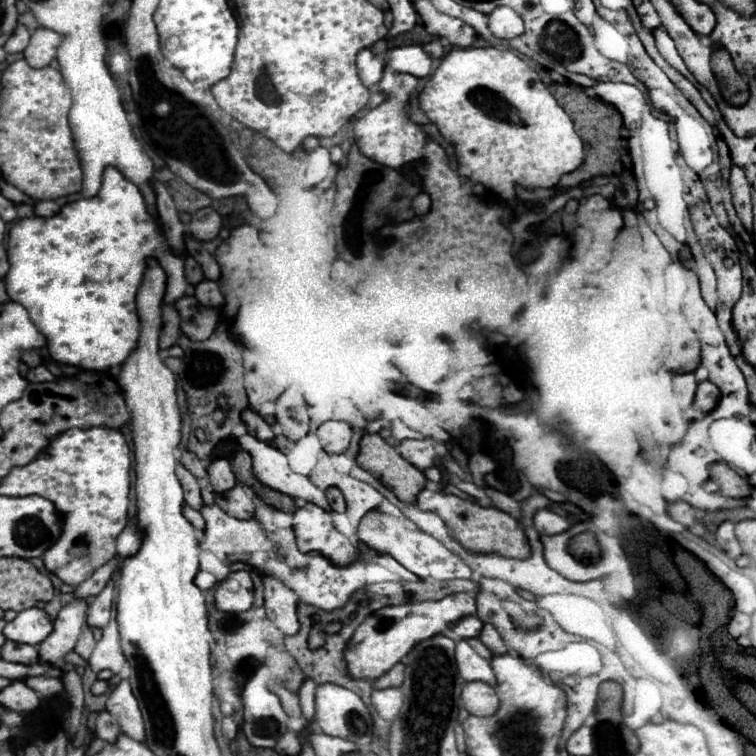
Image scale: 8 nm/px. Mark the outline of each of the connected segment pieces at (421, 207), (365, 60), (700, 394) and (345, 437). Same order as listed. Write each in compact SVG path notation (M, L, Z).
M418 193L414 199L412 199L412 209L416 215L426 215L430 211L430 195L428 193Z
M364 49L364 51L358 53L356 67L358 67L360 81L362 81L366 87L372 87L372 85L376 85L376 83L382 79L384 61L382 61L380 55L374 55L370 49Z
M702 381L698 383L698 391L694 397L694 409L702 413L710 413L720 399L720 389L712 381Z
M326 421L324 425L318 427L316 435L322 443L322 449L328 455L336 455L348 449L350 439L352 439L352 427L344 421Z

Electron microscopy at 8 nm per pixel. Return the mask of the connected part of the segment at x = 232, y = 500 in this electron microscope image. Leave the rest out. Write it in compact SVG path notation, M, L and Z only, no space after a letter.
M240 485L232 487L232 491L224 491L224 495L214 493L214 499L222 511L226 511L236 519L250 519L254 515L254 503Z

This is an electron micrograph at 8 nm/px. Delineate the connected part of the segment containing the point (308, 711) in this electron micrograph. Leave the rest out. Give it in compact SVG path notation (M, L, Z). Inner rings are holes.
M306 679L298 697L300 697L300 705L302 705L302 713L306 717L308 723L314 721L314 691L316 691L316 683L312 679Z

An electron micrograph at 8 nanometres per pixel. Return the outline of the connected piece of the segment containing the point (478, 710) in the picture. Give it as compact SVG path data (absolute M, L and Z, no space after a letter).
M480 681L466 683L462 691L462 705L470 715L478 717L490 717L496 713L496 707L500 707L500 699L496 691Z

